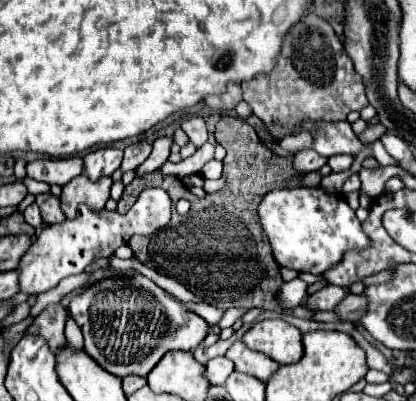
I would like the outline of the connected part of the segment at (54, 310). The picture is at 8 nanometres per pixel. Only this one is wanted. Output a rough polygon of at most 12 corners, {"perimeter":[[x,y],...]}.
{"perimeter":[[61,303],[43,309],[27,333],[45,337],[51,351],[65,345]]}

